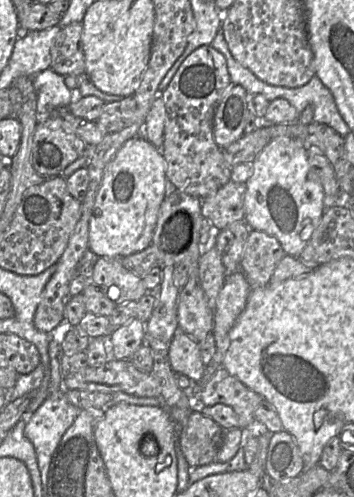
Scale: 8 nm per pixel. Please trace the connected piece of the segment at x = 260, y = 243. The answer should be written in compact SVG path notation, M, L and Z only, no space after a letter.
M251 230L244 245L239 268L252 290L262 288L286 255L279 241L265 232Z

